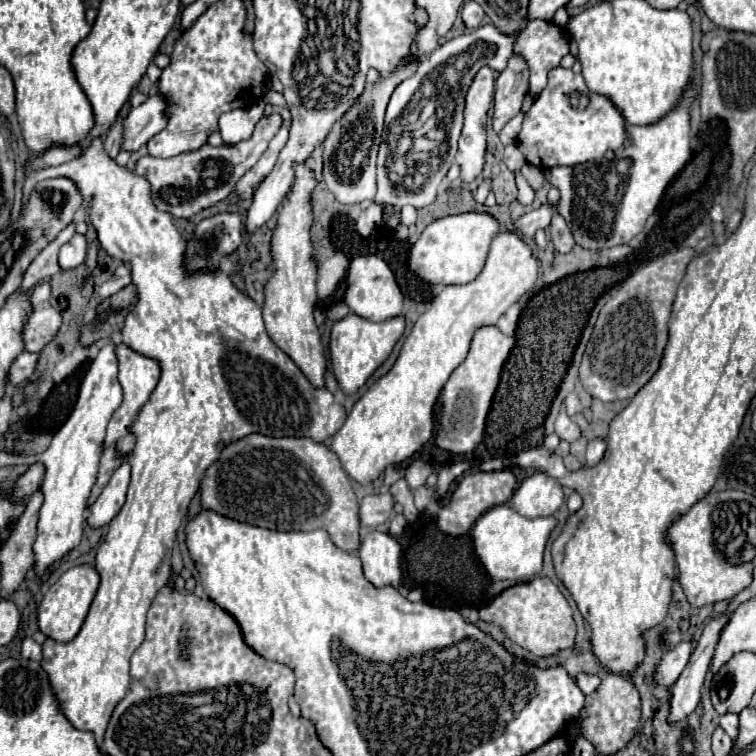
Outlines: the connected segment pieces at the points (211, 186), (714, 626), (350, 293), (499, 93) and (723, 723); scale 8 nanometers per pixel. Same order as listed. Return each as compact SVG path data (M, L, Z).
M278 113L264 115L260 121L268 121L268 125L256 125L254 133L250 139L232 145L232 147L212 147L212 145L202 145L196 151L180 153L178 157L172 159L158 159L158 157L142 157L136 163L136 173L146 177L152 185L152 199L154 205L160 211L168 211L174 217L194 217L198 211L212 207L214 203L226 199L236 181L258 161L258 157L264 153L268 147L270 139L278 133L282 125L282 117Z
M722 613L720 617L714 617L706 623L682 675L674 683L668 721L682 721L684 717L688 717L688 713L692 713L696 709L696 705L700 701L704 677L706 677L706 671L708 671L712 655L714 655L714 647L718 643L720 631L726 627L728 621L730 621L730 615Z
M360 255L350 261L348 267L348 287L344 295L344 303L350 307L352 313L368 319L368 321L386 321L398 317L402 313L402 293L390 271L388 263L376 255Z
M512 55L508 67L496 79L494 91L494 131L502 131L502 127L522 109L522 101L528 93L528 63L520 55Z
M724 713L720 717L720 727L732 737L736 739L738 737L738 715L736 713Z

